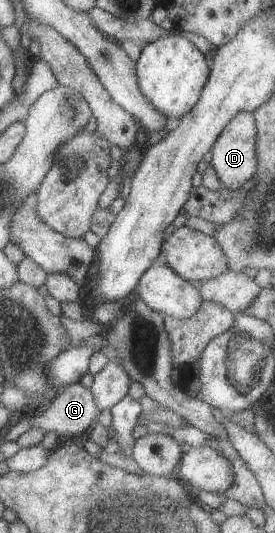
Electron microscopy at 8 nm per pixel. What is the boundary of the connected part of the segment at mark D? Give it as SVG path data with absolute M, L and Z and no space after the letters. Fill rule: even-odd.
M239 112L235 114L227 124L211 148L210 166L215 170L222 187L229 190L241 189L241 186L253 178L257 170L257 160L255 160L255 140L256 128L255 120L249 112Z

